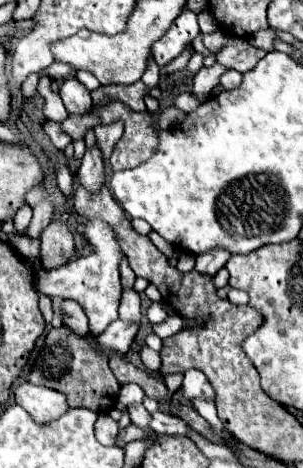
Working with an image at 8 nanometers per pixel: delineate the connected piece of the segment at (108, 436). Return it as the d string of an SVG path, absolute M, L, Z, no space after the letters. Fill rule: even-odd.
M99 415L97 423L95 423L95 435L97 435L97 441L101 445L115 445L115 439L117 439L117 421L113 421L109 415Z

